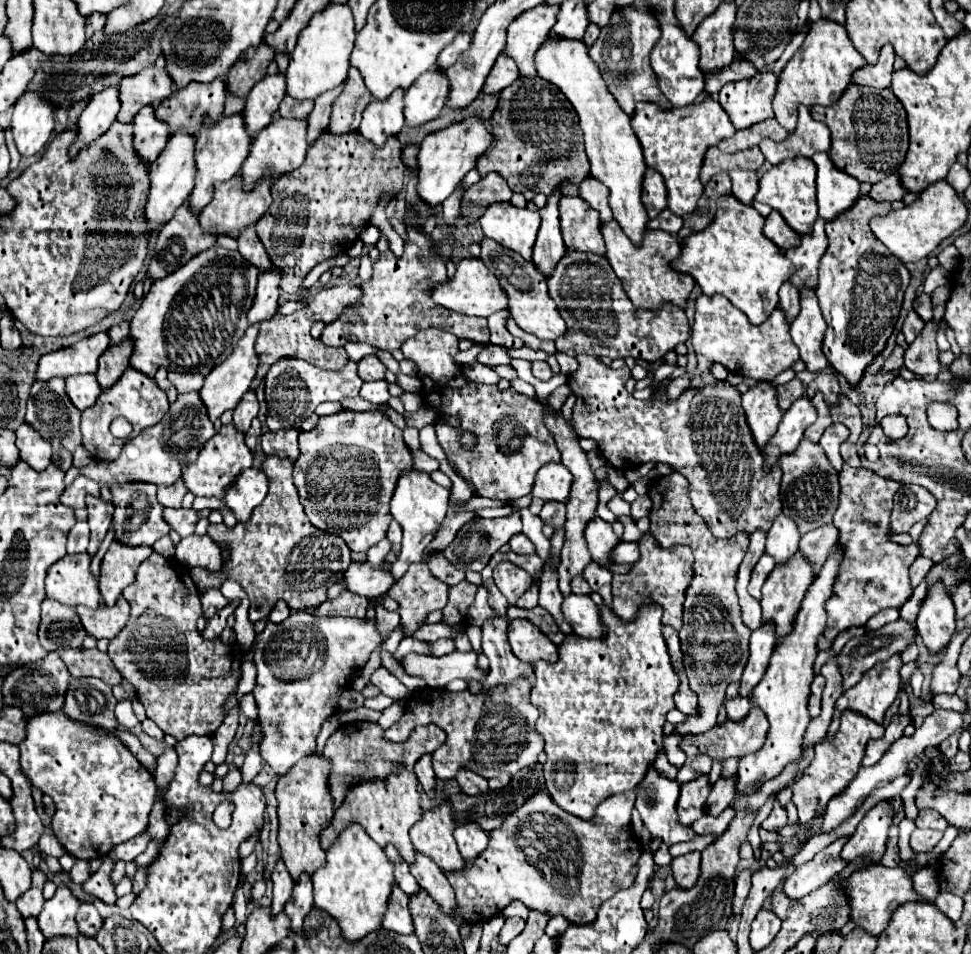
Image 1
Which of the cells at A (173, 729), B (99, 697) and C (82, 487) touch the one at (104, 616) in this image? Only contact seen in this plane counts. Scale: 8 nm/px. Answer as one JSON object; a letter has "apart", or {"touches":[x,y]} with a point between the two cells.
{"A":{"touches":[128,617]},"B":"apart","C":"apart"}

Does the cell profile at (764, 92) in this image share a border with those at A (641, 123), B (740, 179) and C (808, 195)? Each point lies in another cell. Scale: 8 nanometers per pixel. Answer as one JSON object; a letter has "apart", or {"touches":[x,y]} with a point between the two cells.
{"A":{"touches":[726,112]},"B":"apart","C":"apart"}

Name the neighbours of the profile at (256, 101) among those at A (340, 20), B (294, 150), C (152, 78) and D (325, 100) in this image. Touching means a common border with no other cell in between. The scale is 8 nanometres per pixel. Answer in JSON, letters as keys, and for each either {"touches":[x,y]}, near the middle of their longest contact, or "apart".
{"A":{"touches":[285,83]},"B":{"touches":[261,128]},"C":"apart","D":"apart"}

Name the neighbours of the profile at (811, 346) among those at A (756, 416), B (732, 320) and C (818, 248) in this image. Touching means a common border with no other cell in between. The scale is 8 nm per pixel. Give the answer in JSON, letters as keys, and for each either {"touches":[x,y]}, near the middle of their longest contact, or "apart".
{"A":"apart","B":{"touches":[792,341]},"C":{"touches":[808,286]}}

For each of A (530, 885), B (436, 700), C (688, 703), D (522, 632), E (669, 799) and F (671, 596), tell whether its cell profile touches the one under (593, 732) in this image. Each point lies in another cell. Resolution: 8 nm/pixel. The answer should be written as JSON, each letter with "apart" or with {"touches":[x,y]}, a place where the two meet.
{"A":{"touches":[595,808]},"B":{"touches":[536,719]},"C":{"touches":[675,693]},"D":{"touches":[548,661]},"E":{"touches":[643,776]},"F":{"touches":[637,608]}}

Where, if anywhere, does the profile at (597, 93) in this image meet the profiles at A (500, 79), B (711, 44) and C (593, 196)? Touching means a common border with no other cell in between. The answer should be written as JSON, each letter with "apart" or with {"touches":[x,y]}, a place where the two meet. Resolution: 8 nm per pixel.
{"A":"apart","B":"apart","C":{"touches":[607,193]}}

